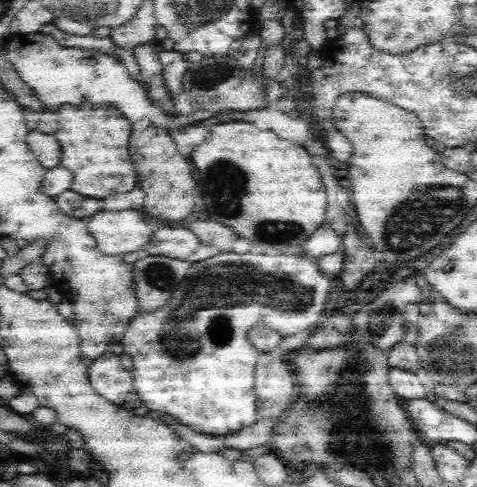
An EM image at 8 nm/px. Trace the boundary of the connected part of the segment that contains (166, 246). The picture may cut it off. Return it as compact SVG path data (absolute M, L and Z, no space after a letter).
M161 225L142 249L144 255L161 255L188 261L190 264L206 260L218 254L215 246L201 243L201 240L184 225Z

